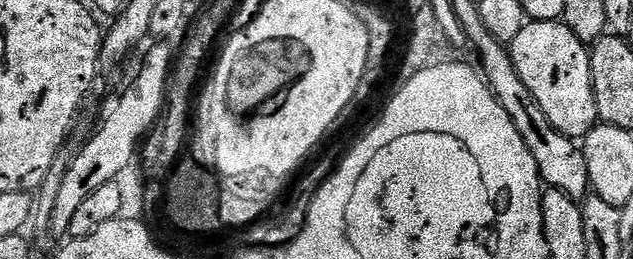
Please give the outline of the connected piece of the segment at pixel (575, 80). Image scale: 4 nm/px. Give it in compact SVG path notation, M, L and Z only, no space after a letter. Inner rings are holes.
M559 20L556 22L531 22L508 44L509 54L514 61L516 72L528 91L535 98L540 111L564 137L573 140L585 139L587 132L599 125L598 113L596 112L596 96L592 92L592 72L590 71L590 52L587 43L579 40L573 32L566 27L566 23Z

